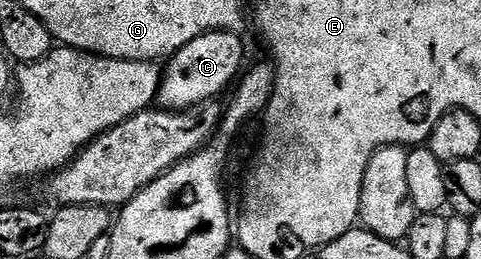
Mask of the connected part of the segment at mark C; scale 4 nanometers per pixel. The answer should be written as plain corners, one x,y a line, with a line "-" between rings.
216,30
207,32
191,40
191,44
179,48
179,52
175,52
173,57
164,63
161,72
161,87
157,93
160,109
180,112
220,99
220,94
225,89
228,91
238,81
246,65
245,46
241,43
241,37
240,33
232,30

